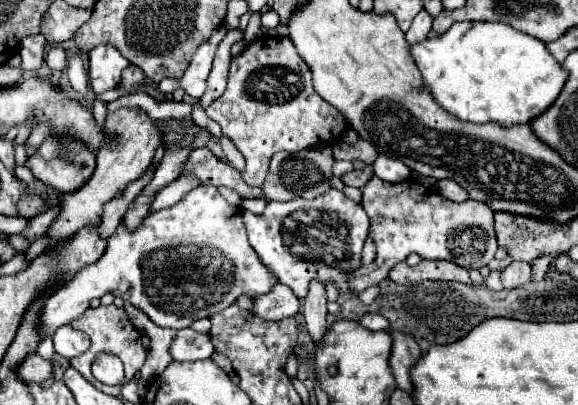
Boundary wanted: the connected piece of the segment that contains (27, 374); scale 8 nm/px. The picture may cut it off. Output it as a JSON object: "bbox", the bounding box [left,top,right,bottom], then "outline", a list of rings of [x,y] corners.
{"bbox":[16,354,52,382],"outline":[[[28,354],[16,368],[20,382],[44,382],[52,374],[52,362],[40,358],[38,354]]]}

